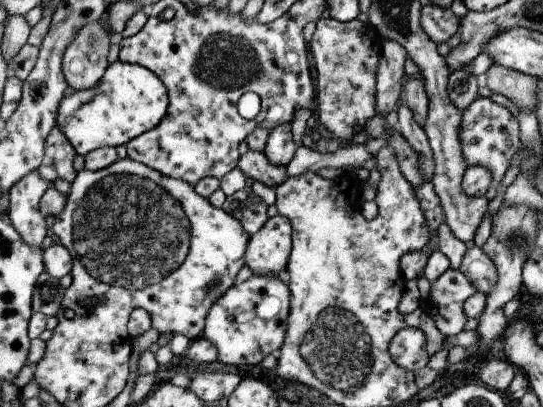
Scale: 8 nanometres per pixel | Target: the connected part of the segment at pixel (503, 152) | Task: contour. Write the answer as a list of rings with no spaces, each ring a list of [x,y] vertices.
[[[478,96],[463,110],[460,141],[468,167],[471,165],[486,166],[488,171],[492,172],[493,186],[498,185],[503,179],[511,158],[522,148],[518,118],[505,106],[481,96]]]

